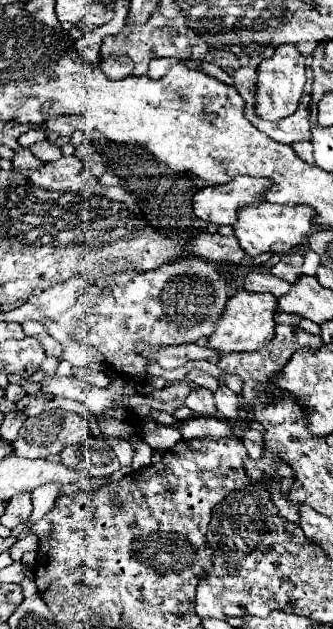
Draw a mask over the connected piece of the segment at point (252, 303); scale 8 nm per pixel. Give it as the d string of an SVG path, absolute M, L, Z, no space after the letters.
M240 289L234 297L228 299L220 321L216 325L216 331L208 337L208 349L216 349L220 355L228 353L248 353L258 351L260 347L268 345L274 337L274 315L276 315L278 303L276 297L270 293L250 293Z

